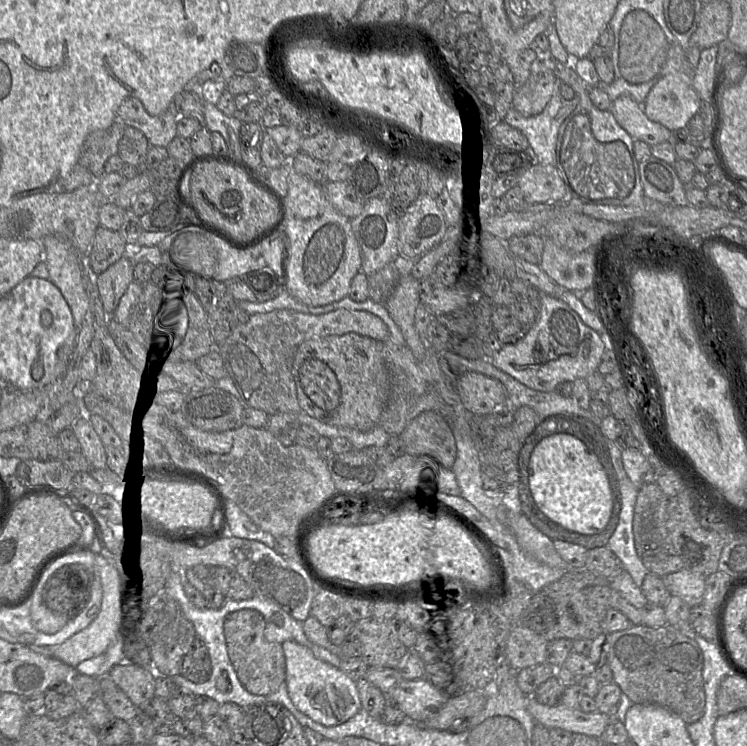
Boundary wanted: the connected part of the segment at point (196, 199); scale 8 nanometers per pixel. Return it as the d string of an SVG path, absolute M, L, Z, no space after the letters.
M203 162L191 173L191 201L208 224L226 231L239 242L253 241L277 224L276 200L251 183L241 170L217 162Z

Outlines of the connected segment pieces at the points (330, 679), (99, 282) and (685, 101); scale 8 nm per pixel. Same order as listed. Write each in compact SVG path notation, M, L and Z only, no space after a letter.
M294 641L282 643L286 659L285 685L294 706L314 722L337 726L352 718L362 708L356 681L339 668L315 657L312 651Z
M126 254L94 277L103 308L108 316L113 315L122 295L133 281L133 267L130 254Z
M670 73L659 79L651 88L643 105L646 116L670 131L686 126L698 112L701 99L684 73Z

